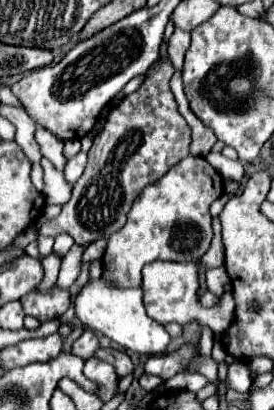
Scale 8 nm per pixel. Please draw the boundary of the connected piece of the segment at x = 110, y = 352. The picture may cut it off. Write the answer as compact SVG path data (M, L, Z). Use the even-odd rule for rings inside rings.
M101 347L101 349L97 351L97 355L95 355L95 357L97 357L97 359L101 359L101 361L111 363L111 365L115 367L115 371L117 371L117 375L119 375L119 377L123 377L123 375L127 375L127 373L131 373L131 371L133 371L133 363L131 363L129 355L127 355L125 351L121 351L121 349Z

